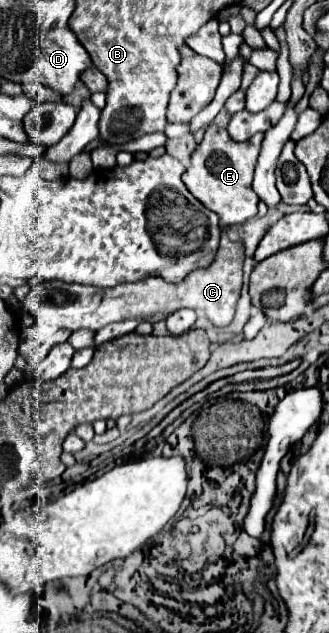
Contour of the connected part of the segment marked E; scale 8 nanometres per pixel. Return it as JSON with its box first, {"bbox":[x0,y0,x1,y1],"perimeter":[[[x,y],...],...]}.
{"bbox":[182,125,264,227],"perimeter":[[[210,125],[202,143],[192,153],[190,167],[182,175],[182,181],[186,183],[190,193],[202,205],[206,205],[206,209],[214,211],[220,217],[220,227],[244,223],[258,213],[258,197],[252,191],[252,179],[262,149],[262,139],[264,135],[254,135],[244,143],[236,143],[230,139],[226,129]]]}

